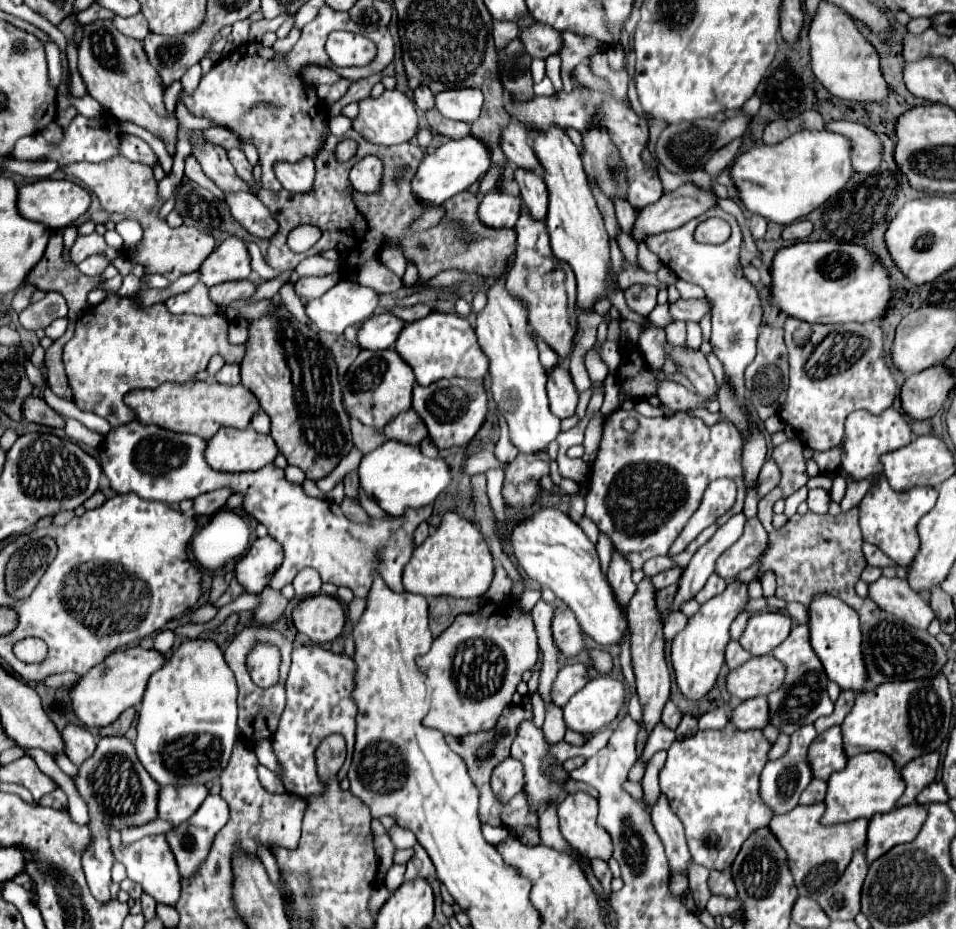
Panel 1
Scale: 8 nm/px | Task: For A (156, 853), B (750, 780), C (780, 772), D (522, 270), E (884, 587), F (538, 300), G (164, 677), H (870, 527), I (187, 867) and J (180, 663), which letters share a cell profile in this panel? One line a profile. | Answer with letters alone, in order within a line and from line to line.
A
B
C
D F
E
G J
H
I

